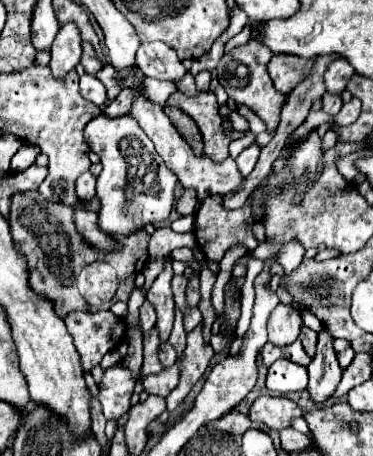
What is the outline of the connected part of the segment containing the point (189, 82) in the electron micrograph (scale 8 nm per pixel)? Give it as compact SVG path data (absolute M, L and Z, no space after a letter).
M187 72L179 82L175 82L177 84L177 90L181 90L183 94L187 94L187 96L199 96L201 92L197 90L197 86L195 86L195 80L193 80L193 76Z

